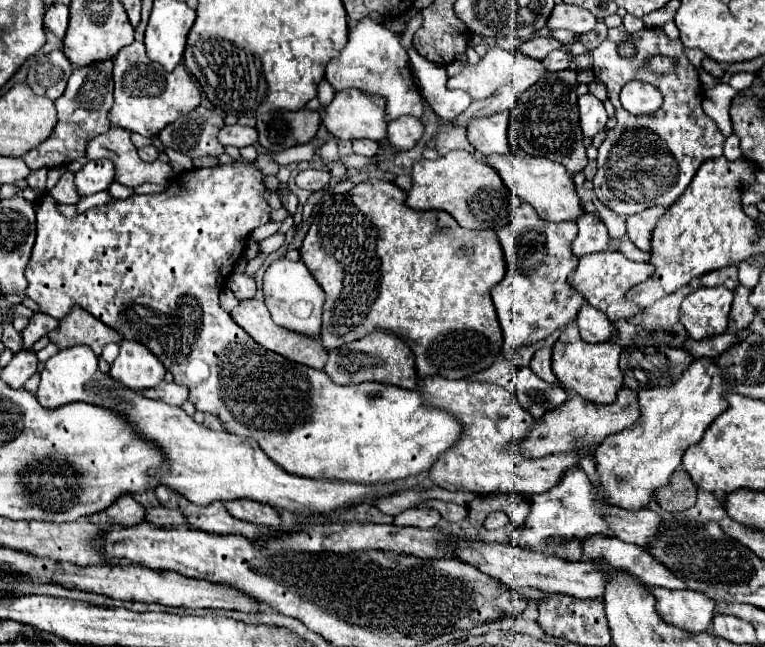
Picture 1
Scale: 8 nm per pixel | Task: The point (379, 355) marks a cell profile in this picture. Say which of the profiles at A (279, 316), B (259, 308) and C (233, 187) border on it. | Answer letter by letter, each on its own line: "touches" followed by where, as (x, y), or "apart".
A: apart
B: touches (326, 360)
C: touches (367, 381)

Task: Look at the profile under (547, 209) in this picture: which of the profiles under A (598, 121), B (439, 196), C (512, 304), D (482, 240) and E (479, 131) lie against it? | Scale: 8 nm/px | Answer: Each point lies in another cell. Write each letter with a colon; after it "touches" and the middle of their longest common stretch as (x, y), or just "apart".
A: apart
B: touches (501, 177)
C: touches (542, 218)
D: apart
E: touches (496, 154)

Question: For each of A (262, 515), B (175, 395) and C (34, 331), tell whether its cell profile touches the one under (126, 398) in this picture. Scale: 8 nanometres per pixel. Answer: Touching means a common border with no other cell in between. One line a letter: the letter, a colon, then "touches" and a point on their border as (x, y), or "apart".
A: touches (253, 500)
B: touches (160, 400)
C: apart

